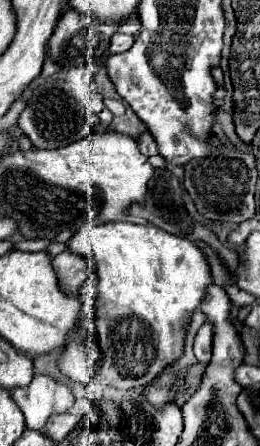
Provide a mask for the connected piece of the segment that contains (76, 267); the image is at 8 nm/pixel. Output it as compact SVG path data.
M62 252L58 256L52 258L52 266L56 270L56 276L58 276L58 284L62 286L62 290L66 294L78 294L88 272L90 272L90 266L88 262L78 256L78 254L72 254L72 252Z

